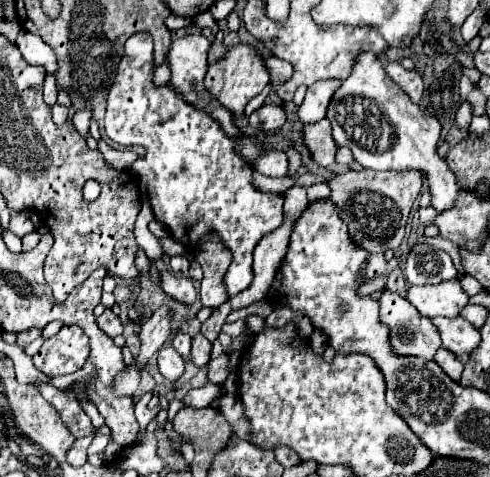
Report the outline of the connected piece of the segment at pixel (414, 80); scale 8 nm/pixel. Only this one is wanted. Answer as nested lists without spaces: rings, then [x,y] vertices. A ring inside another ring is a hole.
[[[390,62],[390,64],[384,66],[384,70],[386,70],[386,74],[410,96],[412,102],[418,102],[418,100],[420,100],[424,86],[422,86],[422,78],[420,78],[418,72],[414,72],[414,70],[412,70],[412,72],[404,70],[404,68],[400,66],[400,62]]]

